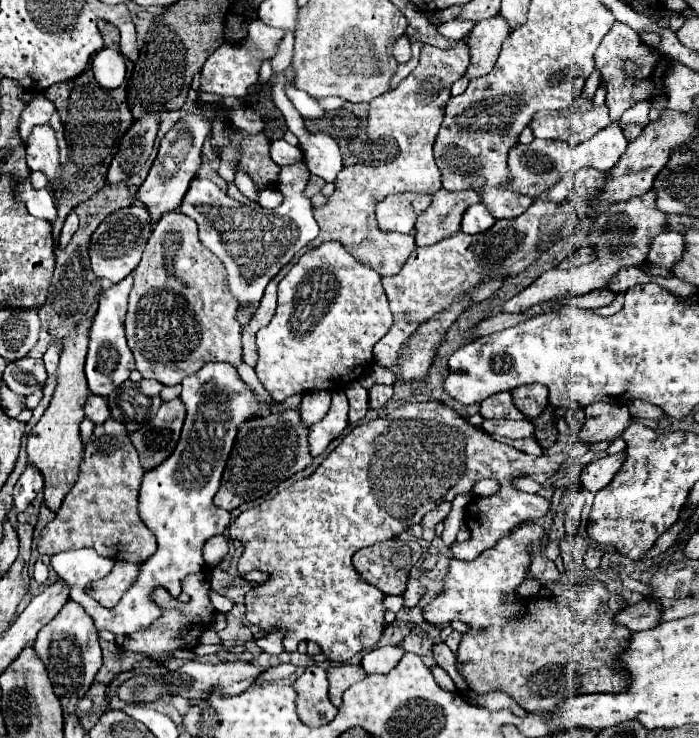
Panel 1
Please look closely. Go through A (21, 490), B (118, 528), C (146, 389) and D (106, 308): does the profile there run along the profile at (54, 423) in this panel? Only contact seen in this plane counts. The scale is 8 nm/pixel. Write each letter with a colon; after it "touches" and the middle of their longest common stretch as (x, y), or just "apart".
A: touches (41, 476)
B: touches (75, 480)
C: apart
D: touches (85, 358)

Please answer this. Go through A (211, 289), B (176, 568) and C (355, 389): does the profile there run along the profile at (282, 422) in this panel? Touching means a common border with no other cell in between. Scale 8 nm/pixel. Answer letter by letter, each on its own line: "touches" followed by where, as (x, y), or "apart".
A: touches (281, 411)
B: touches (226, 463)
C: apart

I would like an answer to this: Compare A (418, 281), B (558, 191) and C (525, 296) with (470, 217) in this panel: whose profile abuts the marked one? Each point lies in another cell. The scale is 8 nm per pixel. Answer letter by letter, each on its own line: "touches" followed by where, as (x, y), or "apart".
A: touches (478, 232)
B: apart
C: apart

